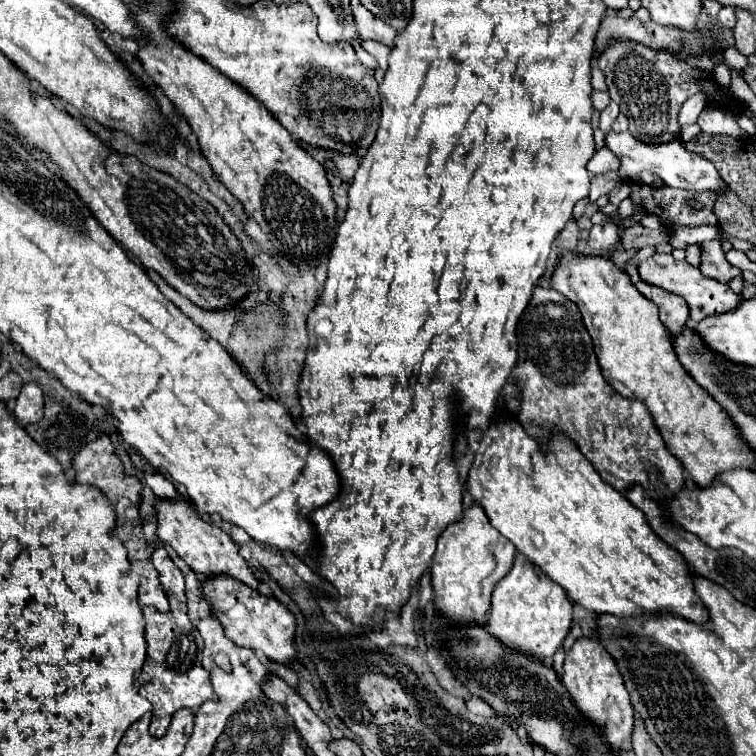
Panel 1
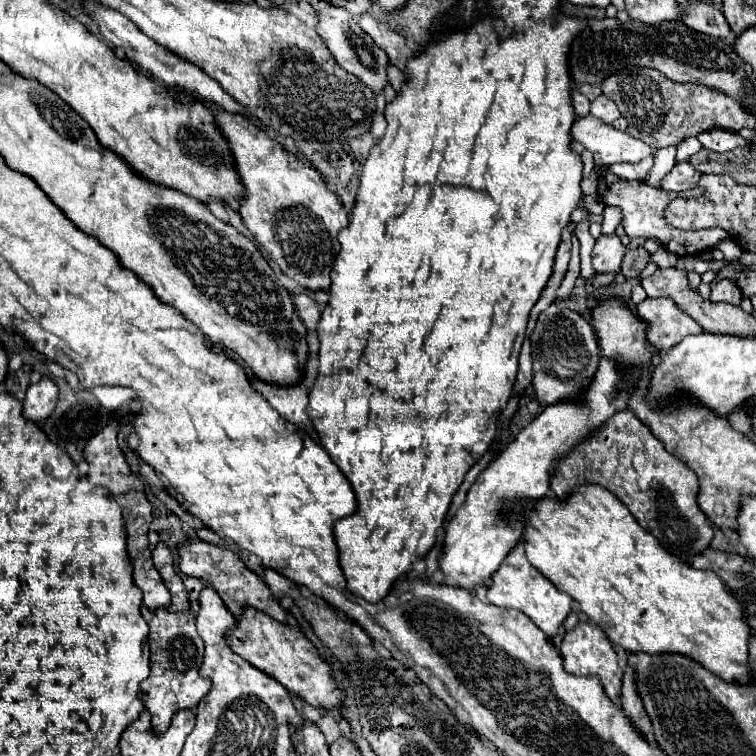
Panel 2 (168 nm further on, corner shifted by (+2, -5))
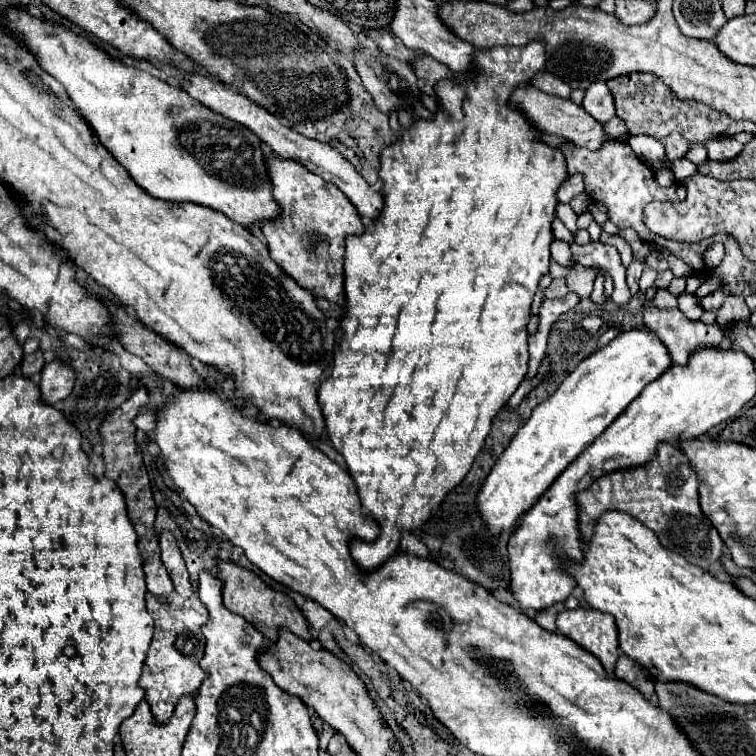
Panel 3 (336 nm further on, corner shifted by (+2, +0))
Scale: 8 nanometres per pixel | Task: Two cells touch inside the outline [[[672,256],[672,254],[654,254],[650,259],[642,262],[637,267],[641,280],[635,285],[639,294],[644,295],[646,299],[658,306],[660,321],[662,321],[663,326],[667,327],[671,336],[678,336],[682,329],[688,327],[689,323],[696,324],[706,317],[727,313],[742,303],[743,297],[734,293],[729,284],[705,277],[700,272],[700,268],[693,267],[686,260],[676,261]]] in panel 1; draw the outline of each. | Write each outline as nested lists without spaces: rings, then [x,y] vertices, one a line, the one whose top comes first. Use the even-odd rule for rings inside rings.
[[[654,254],[650,259],[642,262],[637,268],[640,278],[649,285],[660,287],[663,291],[679,295],[690,308],[690,323],[696,324],[706,317],[720,315],[732,311],[743,301],[740,294],[734,293],[729,284],[720,283],[702,275],[700,268],[693,267],[688,261],[676,261],[671,254]]]
[[[642,280],[638,281],[635,286],[639,294],[658,306],[660,321],[663,326],[667,327],[671,336],[678,336],[682,329],[688,327],[690,308],[683,297],[663,291],[660,287],[649,285]]]

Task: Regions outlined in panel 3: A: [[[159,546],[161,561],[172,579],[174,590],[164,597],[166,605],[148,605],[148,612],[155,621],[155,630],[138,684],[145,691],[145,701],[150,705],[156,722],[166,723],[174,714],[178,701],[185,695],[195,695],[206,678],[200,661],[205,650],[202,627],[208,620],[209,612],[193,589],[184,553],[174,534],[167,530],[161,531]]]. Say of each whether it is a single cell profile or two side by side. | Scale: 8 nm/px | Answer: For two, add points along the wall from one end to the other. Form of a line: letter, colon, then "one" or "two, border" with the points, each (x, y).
A: one

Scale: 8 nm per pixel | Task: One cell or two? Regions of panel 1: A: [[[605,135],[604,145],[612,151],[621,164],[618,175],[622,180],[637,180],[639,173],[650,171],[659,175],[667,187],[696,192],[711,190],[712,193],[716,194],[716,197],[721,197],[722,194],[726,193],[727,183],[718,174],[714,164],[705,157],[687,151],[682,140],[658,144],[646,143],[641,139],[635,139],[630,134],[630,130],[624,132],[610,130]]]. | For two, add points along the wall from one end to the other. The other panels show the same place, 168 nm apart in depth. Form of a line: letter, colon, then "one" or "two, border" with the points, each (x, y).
A: one

